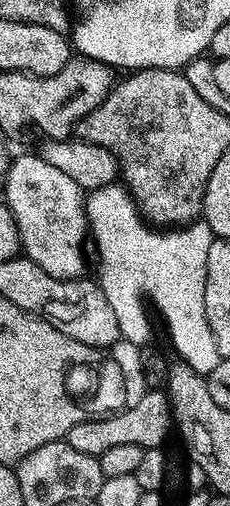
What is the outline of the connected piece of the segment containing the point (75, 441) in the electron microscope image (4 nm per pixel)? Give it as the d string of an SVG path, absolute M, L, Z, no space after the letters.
M152 388L144 393L138 404L121 408L107 415L109 418L90 416L86 420L76 422L74 428L66 431L66 441L70 448L78 452L86 452L99 456L117 444L138 444L145 448L160 448L165 444L168 433L174 430L172 403L168 401L167 393L160 388Z

